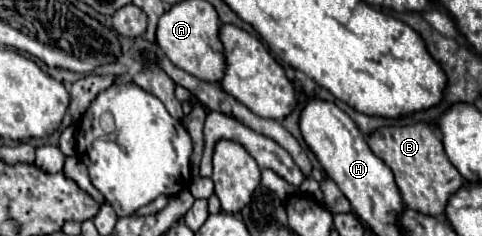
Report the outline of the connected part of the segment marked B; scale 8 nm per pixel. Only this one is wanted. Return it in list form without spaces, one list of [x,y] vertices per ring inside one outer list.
[[[426,123],[406,127],[382,127],[368,137],[368,145],[376,157],[380,157],[394,173],[396,185],[408,209],[430,217],[444,217],[450,197],[466,187],[466,179],[450,163],[444,153],[442,141]]]

